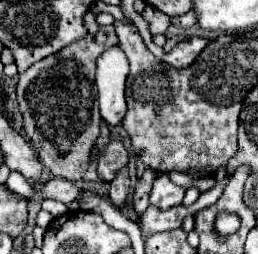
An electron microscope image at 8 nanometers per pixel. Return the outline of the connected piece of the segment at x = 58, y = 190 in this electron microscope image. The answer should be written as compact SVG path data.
M51 179L51 181L41 185L39 193L45 199L53 197L53 199L59 199L63 203L73 203L73 201L77 201L77 197L81 193L81 187L77 187L75 183L71 183L67 179Z

